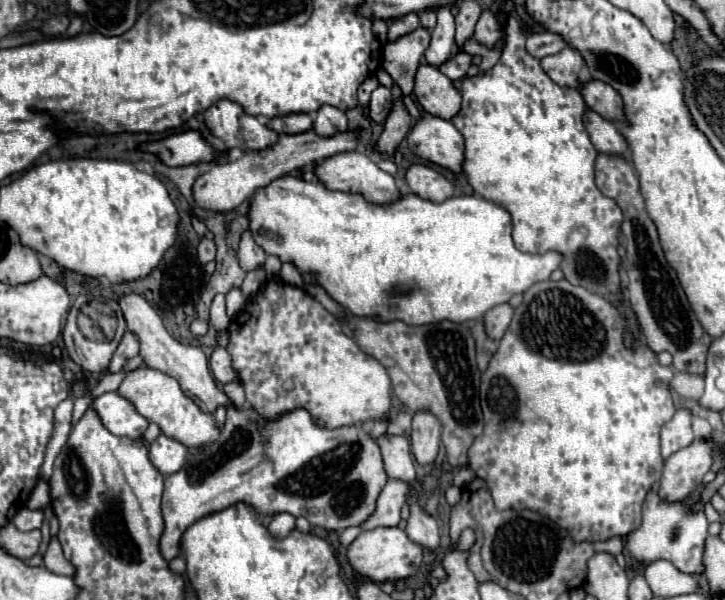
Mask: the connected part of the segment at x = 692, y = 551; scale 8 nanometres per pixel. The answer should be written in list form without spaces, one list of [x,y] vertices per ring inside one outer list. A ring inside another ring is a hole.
[[[649,492],[643,504],[643,520],[641,526],[627,534],[627,550],[629,554],[641,562],[649,564],[653,560],[669,560],[683,574],[703,574],[703,548],[707,540],[707,518],[703,512],[691,514],[685,504],[665,504],[659,500],[655,492]],[[677,528],[677,530],[675,530]],[[671,536],[677,536],[671,540]]]

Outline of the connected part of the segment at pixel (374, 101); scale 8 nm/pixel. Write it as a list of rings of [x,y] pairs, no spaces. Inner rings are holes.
[[[379,86],[373,94],[371,94],[371,102],[369,102],[369,118],[375,124],[383,124],[387,120],[387,114],[391,110],[391,90],[385,86]]]

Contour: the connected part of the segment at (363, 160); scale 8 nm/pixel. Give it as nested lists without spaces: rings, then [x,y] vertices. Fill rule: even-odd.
[[[341,152],[335,154],[323,162],[317,164],[315,174],[319,180],[323,180],[323,184],[327,184],[327,188],[331,190],[339,190],[339,192],[347,192],[347,194],[361,194],[367,202],[371,204],[393,204],[397,202],[403,194],[395,184],[395,178],[387,172],[383,172],[367,154],[363,152]]]

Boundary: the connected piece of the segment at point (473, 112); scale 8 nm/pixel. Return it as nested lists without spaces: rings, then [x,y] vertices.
[[[509,16],[505,24],[505,48],[499,62],[485,74],[461,78],[455,86],[463,94],[459,114],[453,118],[455,128],[465,138],[463,172],[473,190],[485,200],[501,206],[513,220],[513,242],[521,252],[561,254],[561,272],[569,284],[583,286],[603,296],[621,312],[623,320],[635,320],[635,312],[621,288],[619,276],[619,230],[623,212],[619,204],[605,196],[595,184],[597,152],[583,124],[585,102],[577,88],[557,86],[541,68],[541,60],[525,50],[525,36],[519,20]]]

